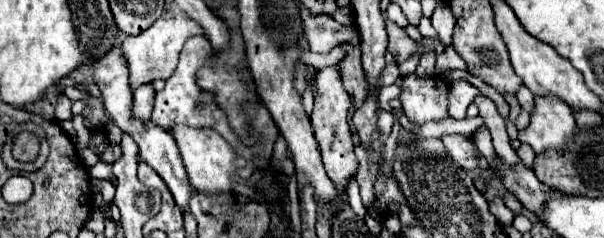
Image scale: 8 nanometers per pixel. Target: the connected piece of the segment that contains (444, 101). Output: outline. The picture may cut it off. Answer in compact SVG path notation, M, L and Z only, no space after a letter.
M414 74L402 80L402 94L400 94L402 110L406 118L422 126L430 120L444 120L448 118L448 82L440 76L418 80Z

